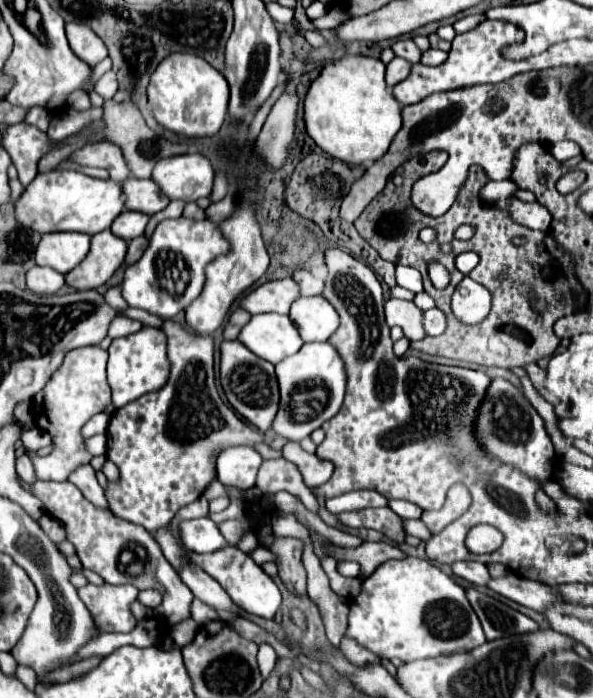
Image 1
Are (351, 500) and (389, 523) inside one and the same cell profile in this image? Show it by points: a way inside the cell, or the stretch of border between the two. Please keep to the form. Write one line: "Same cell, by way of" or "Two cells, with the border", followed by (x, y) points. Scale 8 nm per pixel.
Two cells, with the border (336, 515), (341, 514), (342, 512), (363, 510), (364, 508), (369, 507), (384, 507), (388, 505)

